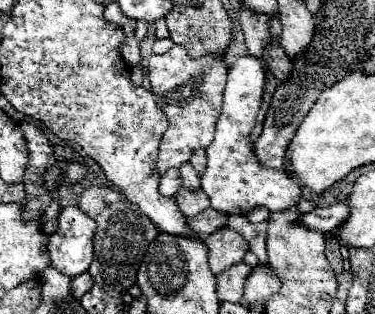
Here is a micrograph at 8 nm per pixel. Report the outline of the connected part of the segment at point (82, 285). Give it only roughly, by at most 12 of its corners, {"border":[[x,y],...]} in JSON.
{"border":[[89,272],[79,274],[71,282],[71,292],[81,298],[91,286]]}

